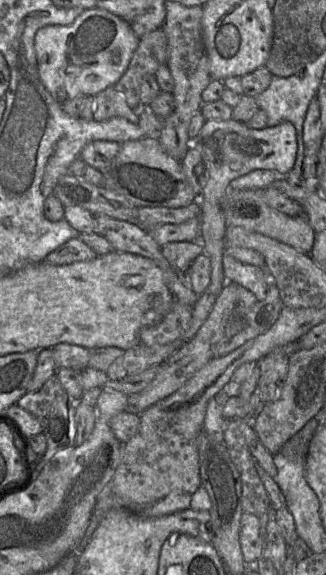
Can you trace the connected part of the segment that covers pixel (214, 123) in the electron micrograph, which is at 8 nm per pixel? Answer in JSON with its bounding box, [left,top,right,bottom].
[196,120,297,297]

